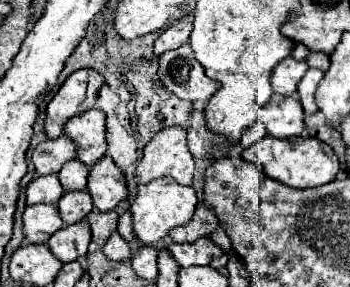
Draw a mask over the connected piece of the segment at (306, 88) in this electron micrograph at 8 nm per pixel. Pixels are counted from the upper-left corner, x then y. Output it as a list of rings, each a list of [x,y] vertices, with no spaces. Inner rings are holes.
[[[310,68],[304,78],[300,80],[298,84],[298,96],[300,96],[300,102],[302,102],[302,108],[306,114],[314,114],[318,112],[318,106],[314,102],[314,92],[318,88],[318,82],[322,80],[324,72],[322,70],[316,70],[316,68]]]

